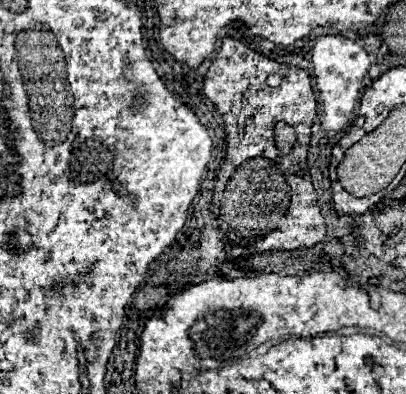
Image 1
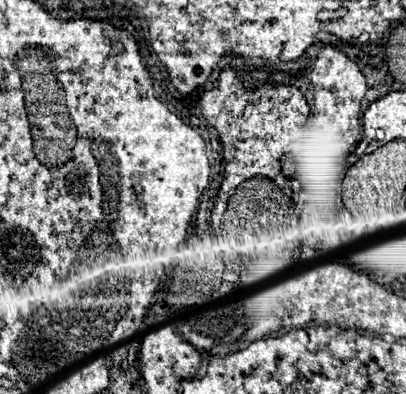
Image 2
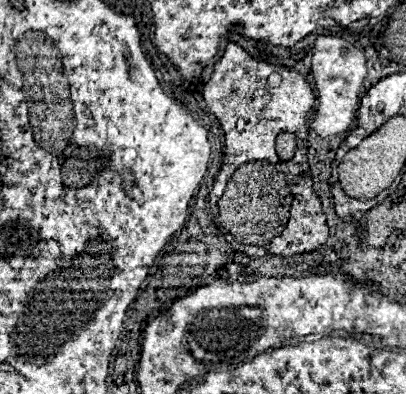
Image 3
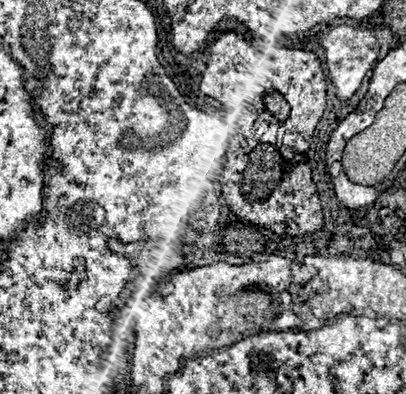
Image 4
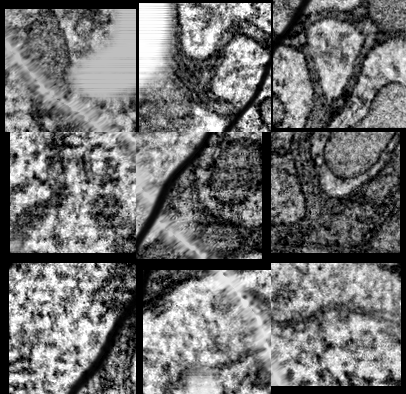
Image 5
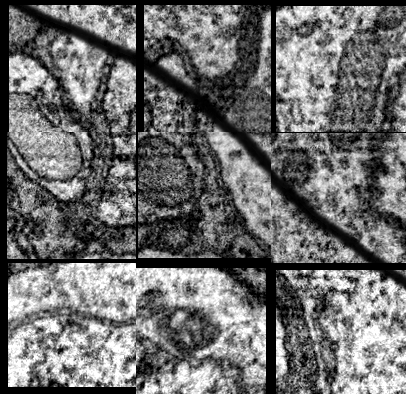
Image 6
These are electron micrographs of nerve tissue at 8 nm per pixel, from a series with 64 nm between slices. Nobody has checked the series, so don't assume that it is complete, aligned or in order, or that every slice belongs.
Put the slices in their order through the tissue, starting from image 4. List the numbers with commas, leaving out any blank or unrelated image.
4, 5, 6, 1, 3, 2

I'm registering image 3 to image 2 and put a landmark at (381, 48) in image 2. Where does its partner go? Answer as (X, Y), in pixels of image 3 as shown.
(380, 35)

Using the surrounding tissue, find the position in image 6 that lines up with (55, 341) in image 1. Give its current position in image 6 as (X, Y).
(363, 337)

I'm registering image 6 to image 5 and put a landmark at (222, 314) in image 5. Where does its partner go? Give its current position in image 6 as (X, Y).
(190, 301)

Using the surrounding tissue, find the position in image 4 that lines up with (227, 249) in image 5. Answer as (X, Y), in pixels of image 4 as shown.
(252, 256)

